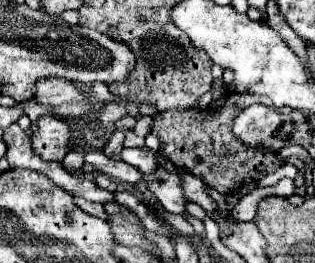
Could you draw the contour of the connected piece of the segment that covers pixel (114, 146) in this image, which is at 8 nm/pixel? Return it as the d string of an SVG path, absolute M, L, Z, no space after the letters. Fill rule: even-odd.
M114 131L112 139L110 139L110 141L106 143L106 147L104 147L104 155L106 155L106 157L112 159L116 153L120 153L120 151L124 149L124 145L122 145L124 135L126 135L126 131Z

